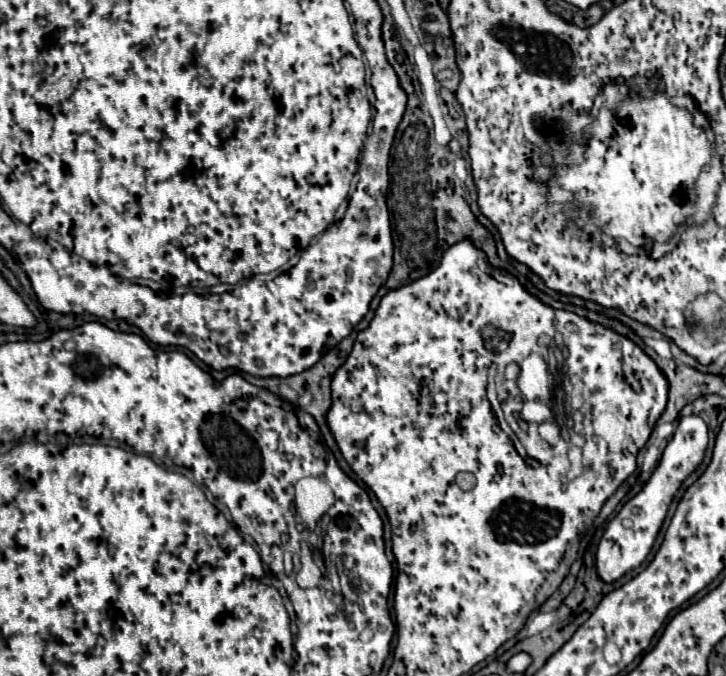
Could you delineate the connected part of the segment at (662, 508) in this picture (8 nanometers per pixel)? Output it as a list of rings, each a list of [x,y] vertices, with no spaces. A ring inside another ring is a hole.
[[[689,415],[689,417],[679,419],[679,427],[677,427],[673,439],[667,443],[663,457],[661,457],[657,469],[653,471],[651,479],[641,489],[641,493],[637,493],[633,499],[629,499],[623,505],[623,509],[609,521],[601,541],[597,545],[595,567],[597,567],[597,575],[605,583],[615,583],[625,573],[633,571],[635,567],[639,567],[645,561],[645,557],[649,555],[649,551],[661,531],[661,525],[665,521],[665,515],[667,515],[675,493],[679,491],[681,483],[701,465],[707,443],[709,443],[709,431],[701,417]]]

